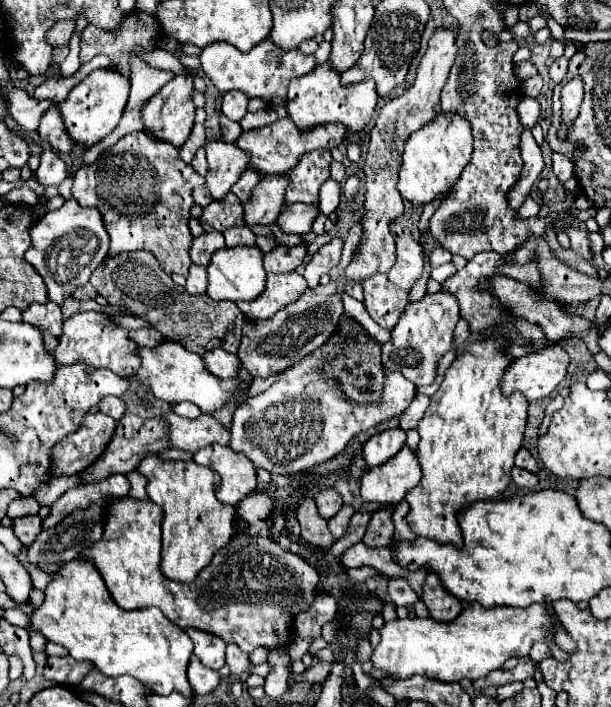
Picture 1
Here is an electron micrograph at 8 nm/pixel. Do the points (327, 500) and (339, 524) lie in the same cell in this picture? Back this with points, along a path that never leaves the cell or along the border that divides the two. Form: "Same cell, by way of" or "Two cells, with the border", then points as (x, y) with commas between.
Two cells, with the border (327, 521), (330, 518), (336, 516), (336, 514), (338, 514), (338, 512), (343, 508), (343, 505)

